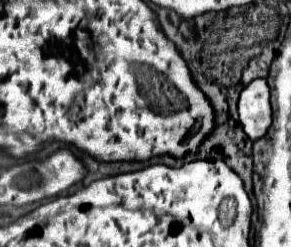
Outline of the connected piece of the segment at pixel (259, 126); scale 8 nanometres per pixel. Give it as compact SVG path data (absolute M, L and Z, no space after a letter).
M265 79L251 81L239 95L239 121L251 141L265 137L273 123L269 97L269 85Z

